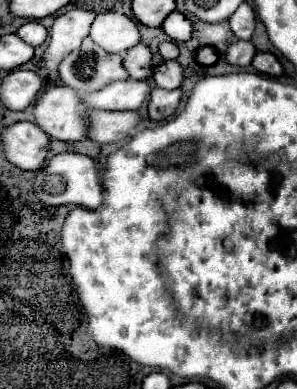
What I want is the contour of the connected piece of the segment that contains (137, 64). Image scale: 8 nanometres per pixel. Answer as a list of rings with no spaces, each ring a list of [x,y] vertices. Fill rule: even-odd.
[[[144,43],[128,49],[124,57],[124,67],[132,79],[148,79],[152,73],[152,53]]]

